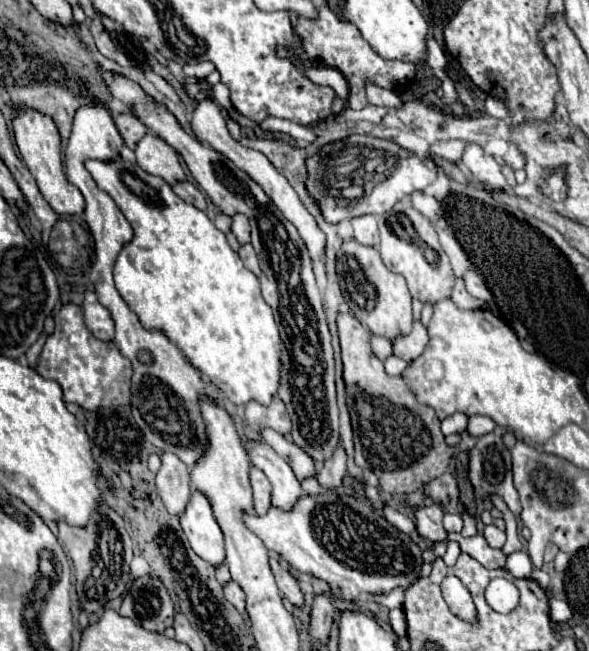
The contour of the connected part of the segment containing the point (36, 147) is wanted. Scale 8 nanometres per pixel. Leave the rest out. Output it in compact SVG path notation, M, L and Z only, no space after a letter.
M16 111L14 137L16 137L16 145L20 149L22 161L26 163L32 177L36 179L38 189L40 189L42 197L48 201L48 205L60 215L80 215L84 211L86 203L82 199L82 193L72 183L68 183L68 179L64 175L62 153L60 153L60 135L58 135L58 129L54 127L54 121L38 111Z

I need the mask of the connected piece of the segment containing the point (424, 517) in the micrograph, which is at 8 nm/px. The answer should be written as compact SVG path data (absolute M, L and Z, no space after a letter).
M434 503L430 507L414 507L414 517L416 517L416 529L422 537L428 537L430 541L444 541L446 539L446 531L442 527L442 505Z

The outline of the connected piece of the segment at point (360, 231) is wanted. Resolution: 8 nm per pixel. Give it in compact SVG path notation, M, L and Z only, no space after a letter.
M376 215L354 217L352 219L352 229L354 229L354 239L358 243L378 247L380 235L378 235L378 225L376 225Z

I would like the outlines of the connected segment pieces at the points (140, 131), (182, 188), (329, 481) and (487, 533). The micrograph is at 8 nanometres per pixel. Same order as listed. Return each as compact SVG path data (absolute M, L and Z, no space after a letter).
M122 113L116 117L116 127L126 143L126 147L134 149L136 143L146 135L146 125L132 113Z
M182 181L182 183L174 183L172 185L172 189L174 189L174 193L180 197L180 199L184 199L186 203L190 203L190 205L194 205L194 207L198 207L198 209L202 209L202 211L206 211L206 201L204 201L204 195L190 183L190 181Z
M338 443L332 457L324 463L324 467L322 467L322 471L318 473L316 479L322 483L324 489L330 489L330 487L342 485L344 473L346 473L346 451L344 451L342 443Z
M486 527L486 529L484 529L484 539L486 539L486 543L488 543L490 547L500 549L500 547L504 545L504 541L506 541L506 533L500 531L498 527Z

